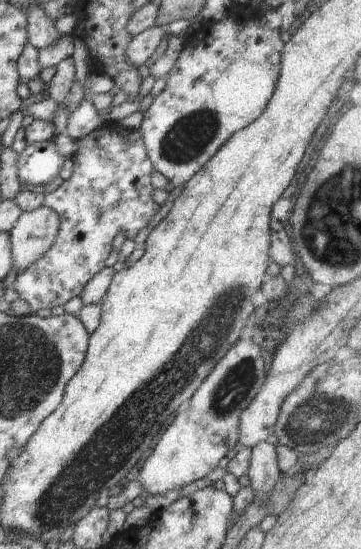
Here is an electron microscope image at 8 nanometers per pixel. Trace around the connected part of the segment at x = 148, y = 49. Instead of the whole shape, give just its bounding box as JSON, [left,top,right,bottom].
[126,24,165,69]

